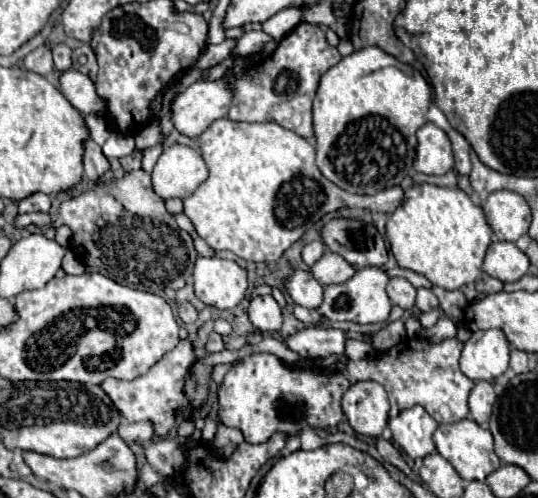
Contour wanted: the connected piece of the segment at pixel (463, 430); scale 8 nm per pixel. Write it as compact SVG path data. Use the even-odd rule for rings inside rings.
M461 419L457 423L439 425L437 431L433 433L433 443L437 447L437 453L445 457L465 481L485 481L489 473L501 467L501 461L493 449L491 433L477 425L473 419Z

